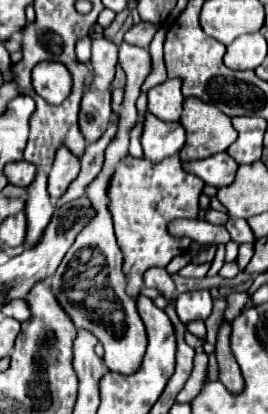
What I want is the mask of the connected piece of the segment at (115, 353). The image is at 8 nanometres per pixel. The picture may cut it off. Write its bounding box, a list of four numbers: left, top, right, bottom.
[51,43,151,375]

